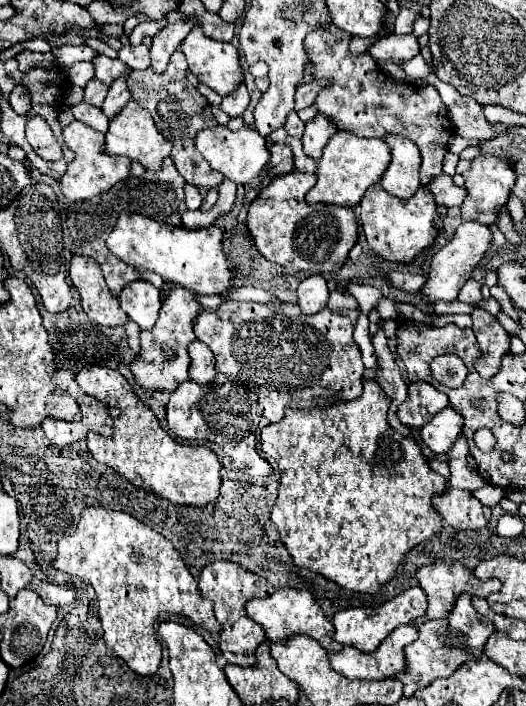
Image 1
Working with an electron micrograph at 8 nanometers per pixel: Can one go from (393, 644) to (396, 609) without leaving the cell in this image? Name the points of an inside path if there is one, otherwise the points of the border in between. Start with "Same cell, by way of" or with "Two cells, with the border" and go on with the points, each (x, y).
Two cells, with the border (343, 646), (355, 647), (358, 651), (363, 651), (364, 653), (373, 653), (394, 629), (402, 625), (413, 624)

